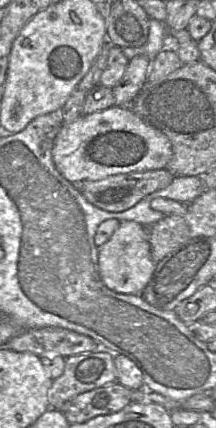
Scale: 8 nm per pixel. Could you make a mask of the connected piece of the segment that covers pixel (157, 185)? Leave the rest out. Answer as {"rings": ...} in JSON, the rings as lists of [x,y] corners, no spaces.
{"rings":[[[166,169],[111,175],[104,179],[84,180],[77,184],[93,206],[112,213],[133,207],[147,195],[168,187],[174,176]]]}

